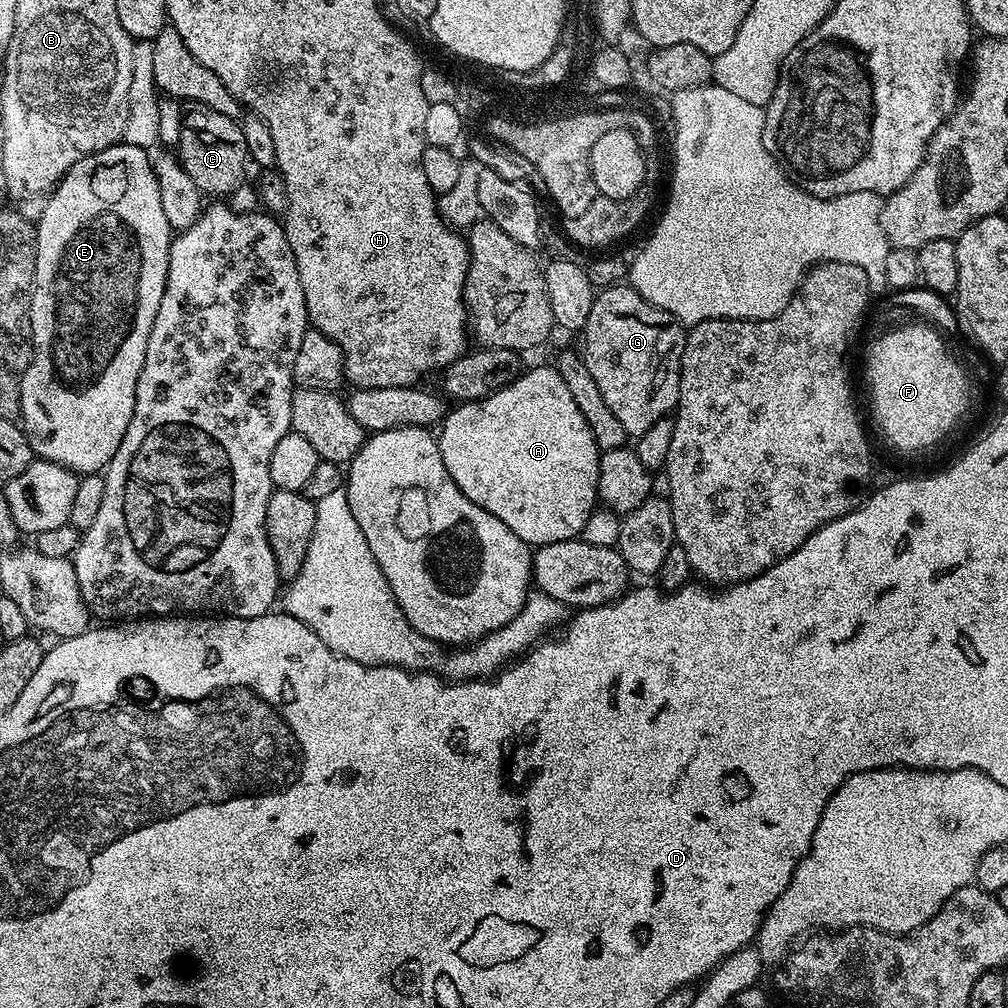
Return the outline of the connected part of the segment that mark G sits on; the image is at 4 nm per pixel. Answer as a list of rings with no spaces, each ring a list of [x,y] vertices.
[[[617,282],[611,287],[602,288],[597,291],[594,298],[594,306],[590,306],[590,318],[586,318],[586,326],[582,333],[582,339],[584,339],[582,355],[586,362],[586,370],[590,370],[590,378],[594,378],[594,383],[597,384],[598,390],[606,402],[606,406],[610,406],[610,411],[618,417],[618,422],[622,422],[622,430],[626,430],[629,437],[635,438],[646,434],[646,430],[650,430],[650,426],[654,426],[654,422],[658,422],[663,416],[669,415],[680,400],[680,359],[682,358],[682,350],[684,349],[685,335],[685,325],[675,320],[670,314],[666,314],[666,310],[662,310],[658,306],[646,302],[646,298],[642,298],[642,294],[638,294],[627,283]]]

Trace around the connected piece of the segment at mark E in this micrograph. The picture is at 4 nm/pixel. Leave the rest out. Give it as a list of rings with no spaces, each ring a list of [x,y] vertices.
[[[121,142],[82,158],[52,189],[47,197],[48,205],[45,206],[44,213],[41,214],[36,224],[36,277],[30,302],[32,357],[30,366],[26,366],[26,370],[22,373],[20,383],[22,406],[19,423],[23,427],[24,435],[28,438],[29,446],[39,459],[49,460],[77,474],[103,473],[108,463],[114,458],[126,434],[126,426],[130,426],[130,418],[134,414],[138,374],[142,374],[150,330],[154,326],[154,318],[158,314],[158,306],[162,302],[162,294],[166,286],[168,255],[174,231],[168,225],[165,211],[162,210],[158,178],[153,172],[153,161],[148,155],[145,149]]]

